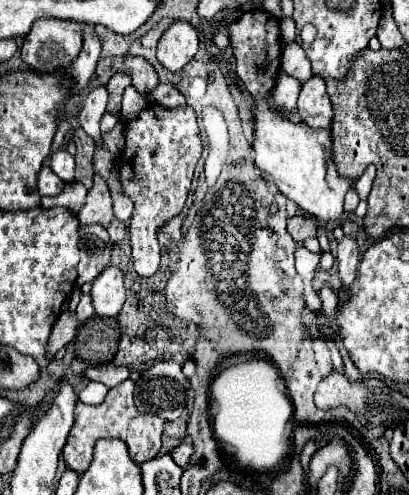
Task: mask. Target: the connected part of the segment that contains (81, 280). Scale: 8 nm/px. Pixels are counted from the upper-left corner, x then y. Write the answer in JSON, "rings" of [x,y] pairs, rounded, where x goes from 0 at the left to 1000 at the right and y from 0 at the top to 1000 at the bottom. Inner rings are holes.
{"rings":[[[240,451],[210,455],[196,463],[191,479],[196,499],[196,531],[191,531],[191,576],[205,576],[235,564],[264,535],[274,511],[274,487],[259,463]]]}

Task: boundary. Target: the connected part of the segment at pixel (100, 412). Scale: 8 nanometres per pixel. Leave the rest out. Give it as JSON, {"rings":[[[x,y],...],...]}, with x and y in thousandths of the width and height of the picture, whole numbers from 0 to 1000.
{"rings":[[[308,766],[293,778],[274,782],[264,790],[259,806],[244,818],[210,818],[200,810],[186,814],[186,822],[181,822],[181,859],[176,859],[176,871],[166,879],[161,899],[152,907],[152,923],[156,923],[156,931],[171,947],[181,947],[186,956],[205,956],[215,947],[230,891],[244,887],[244,883],[298,887],[313,899],[323,931],[333,931],[337,939],[352,935],[352,931],[367,931],[372,923],[386,919],[391,899],[396,899],[401,846],[391,846],[381,838],[352,838],[352,834],[342,838],[342,830],[328,818],[323,794],[328,794],[328,770]]]}

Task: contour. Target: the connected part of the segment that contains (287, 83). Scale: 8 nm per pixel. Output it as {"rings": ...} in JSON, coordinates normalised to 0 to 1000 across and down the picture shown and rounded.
{"rings":[[[689,143],[680,152],[680,168],[675,168],[670,184],[665,184],[665,200],[670,200],[675,220],[685,220],[685,224],[714,224],[724,216],[733,176],[738,176],[738,168],[724,164],[724,156],[709,156],[709,152],[699,152]]]}

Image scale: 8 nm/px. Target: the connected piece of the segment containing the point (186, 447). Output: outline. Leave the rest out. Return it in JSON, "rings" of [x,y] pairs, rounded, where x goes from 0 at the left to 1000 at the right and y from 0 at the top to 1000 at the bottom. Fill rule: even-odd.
{"rings":[[[440,895],[430,907],[416,911],[416,919],[425,923],[425,931],[455,947],[460,943],[460,931],[465,931],[465,919],[469,919],[469,899],[465,895]]]}

